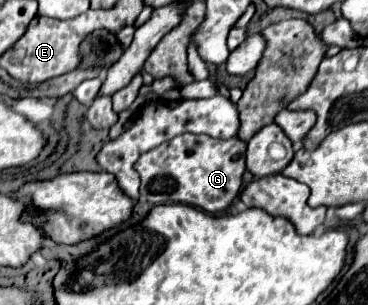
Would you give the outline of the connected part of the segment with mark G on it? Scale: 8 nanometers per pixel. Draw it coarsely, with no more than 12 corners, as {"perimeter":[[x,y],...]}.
{"perimeter":[[182,134],[136,162],[150,204],[222,212],[246,142]]}

